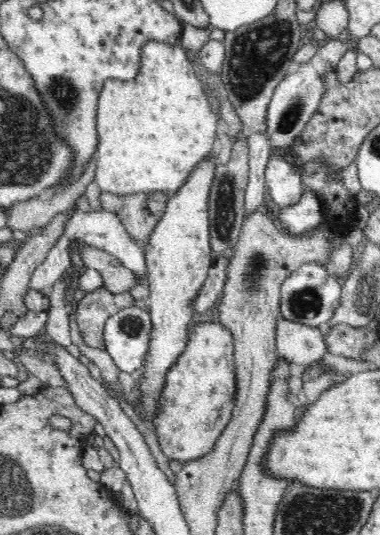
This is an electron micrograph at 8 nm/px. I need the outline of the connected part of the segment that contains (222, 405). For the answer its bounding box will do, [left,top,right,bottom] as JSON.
[153,324,239,464]

